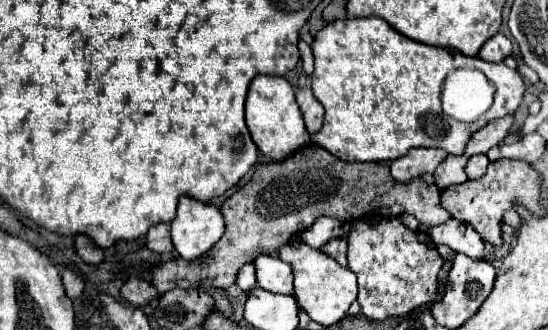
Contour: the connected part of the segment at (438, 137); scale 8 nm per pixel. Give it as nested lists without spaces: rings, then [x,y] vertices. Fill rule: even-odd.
[[[348,17],[326,25],[314,37],[312,51],[316,67],[312,91],[324,105],[326,117],[322,129],[310,139],[342,161],[394,161],[412,147],[438,147],[450,155],[462,155],[472,133],[492,119],[514,113],[526,91],[520,73],[504,63],[488,63],[454,49],[422,45],[378,17]],[[460,67],[482,71],[496,87],[492,107],[474,123],[456,121],[442,111],[442,83],[450,71]]]

